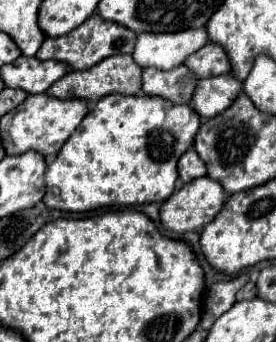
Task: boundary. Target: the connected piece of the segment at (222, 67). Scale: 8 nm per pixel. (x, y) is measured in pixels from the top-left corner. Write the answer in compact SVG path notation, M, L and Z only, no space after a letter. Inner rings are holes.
M204 45L200 51L186 59L186 65L196 73L198 79L230 73L232 65L228 65L228 55L220 49L220 45Z

